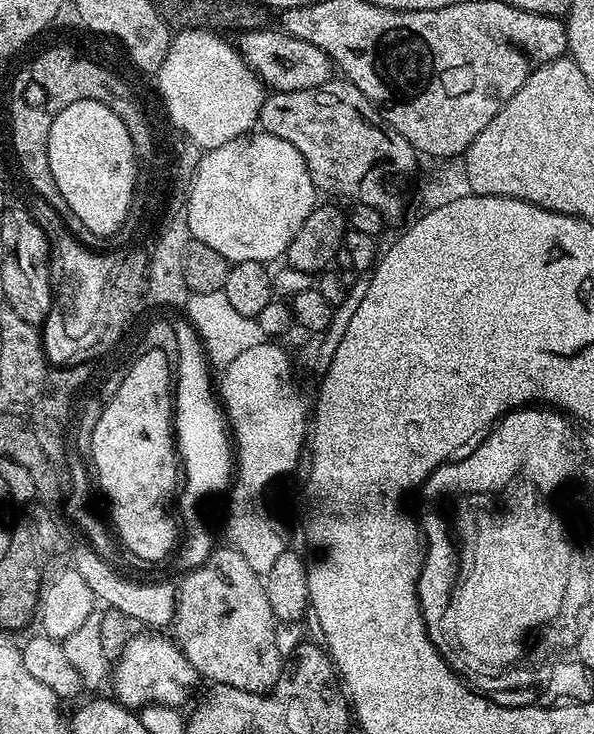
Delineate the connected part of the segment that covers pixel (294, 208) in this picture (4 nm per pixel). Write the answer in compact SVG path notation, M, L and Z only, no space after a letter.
M256 130L201 155L189 190L188 221L193 240L212 246L232 264L268 264L287 253L294 234L302 230L302 222L310 218L317 203L318 189L302 154L298 154L298 150L290 142L282 142L282 138Z

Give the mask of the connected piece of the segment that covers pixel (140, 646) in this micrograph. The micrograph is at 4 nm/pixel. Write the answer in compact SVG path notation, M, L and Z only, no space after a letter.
M140 630L137 636L129 635L128 644L117 660L120 661L114 664L114 696L125 708L139 710L152 704L180 708L193 699L192 687L198 681L198 673L171 635L156 630Z

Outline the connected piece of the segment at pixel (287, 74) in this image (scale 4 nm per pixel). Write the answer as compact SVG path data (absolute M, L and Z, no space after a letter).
M265 26L242 32L238 40L240 54L272 92L314 90L333 79L332 59L321 48L311 42L302 42L302 38L294 38L279 27Z

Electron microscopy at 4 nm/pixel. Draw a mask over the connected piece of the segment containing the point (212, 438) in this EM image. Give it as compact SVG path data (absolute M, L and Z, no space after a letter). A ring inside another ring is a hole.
M181 318L173 323L178 340L178 352L174 357L174 435L179 459L182 461L182 491L180 496L180 512L184 515L182 528L188 531L188 537L183 537L178 548L180 564L184 570L202 566L210 558L214 550L212 532L200 513L200 503L207 496L229 487L234 479L234 444L230 439L230 428L226 417L218 403L214 391L214 380L208 377L209 361L206 359L205 348L201 337L187 318ZM184 488L184 493L183 492Z

